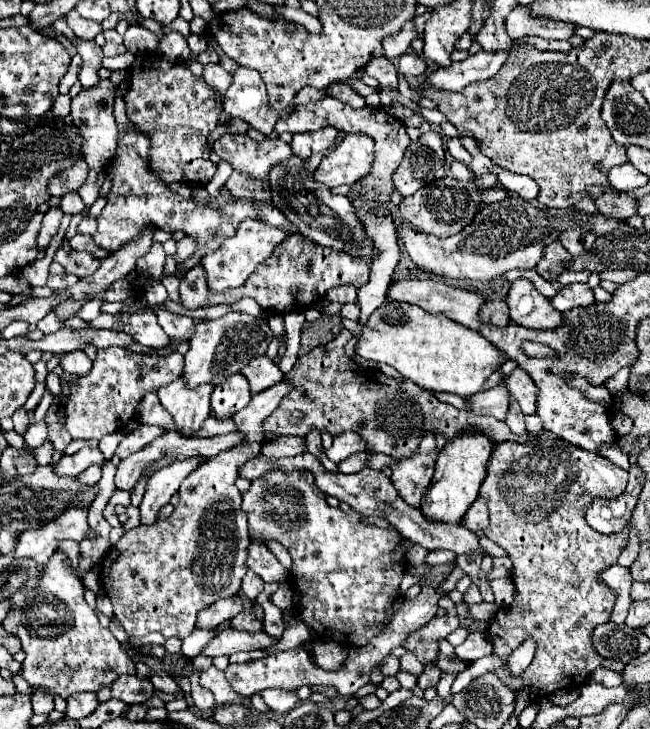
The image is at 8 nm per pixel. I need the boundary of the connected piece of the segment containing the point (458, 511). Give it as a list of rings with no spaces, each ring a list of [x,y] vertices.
[[[475,428],[463,430],[459,436],[455,436],[451,442],[443,446],[443,450],[437,456],[433,482],[429,484],[421,500],[421,512],[429,520],[449,522],[449,524],[459,524],[463,520],[465,512],[479,496],[479,488],[487,476],[487,464],[491,460],[493,446],[495,442],[487,438],[487,434],[477,432]]]

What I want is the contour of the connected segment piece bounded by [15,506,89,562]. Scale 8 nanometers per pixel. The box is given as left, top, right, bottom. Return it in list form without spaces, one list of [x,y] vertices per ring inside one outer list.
[[[69,506],[55,520],[39,528],[25,530],[15,548],[15,558],[23,556],[33,558],[37,562],[47,562],[63,538],[81,542],[87,536],[87,532],[89,532],[87,510],[83,506]]]

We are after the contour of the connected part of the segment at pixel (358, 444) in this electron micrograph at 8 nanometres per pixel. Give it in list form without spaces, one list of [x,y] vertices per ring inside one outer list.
[[[343,432],[343,436],[333,438],[333,446],[325,454],[329,460],[341,462],[355,452],[365,452],[365,450],[367,450],[367,444],[357,432]]]

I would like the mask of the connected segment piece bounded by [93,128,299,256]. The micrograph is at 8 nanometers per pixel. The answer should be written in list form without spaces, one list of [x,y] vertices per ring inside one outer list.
[[[129,128],[121,140],[115,156],[107,162],[105,172],[111,174],[111,192],[107,194],[107,204],[101,210],[97,218],[97,232],[93,236],[95,244],[101,248],[107,248],[111,252],[123,248],[127,242],[135,240],[143,228],[153,226],[157,230],[175,232],[181,230],[187,236],[191,236],[197,244],[197,252],[201,256],[211,254],[219,250],[219,246],[235,234],[239,222],[245,218],[257,218],[263,220],[269,226],[281,228],[287,236],[299,234],[299,228],[287,220],[287,216],[273,204],[273,202],[257,202],[257,200],[237,200],[227,190],[219,190],[215,198],[209,198],[209,202],[197,204],[193,198],[185,200],[177,192],[173,192],[149,166],[149,138],[143,132],[137,132],[135,128]]]

